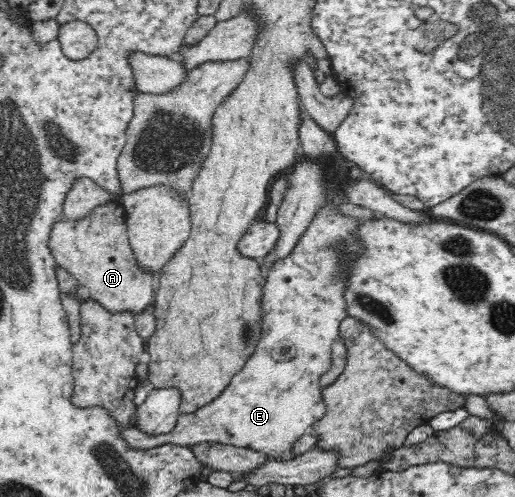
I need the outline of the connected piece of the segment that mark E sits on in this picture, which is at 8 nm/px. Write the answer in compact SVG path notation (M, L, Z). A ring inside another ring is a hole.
M331 189L331 203L323 208L318 214L317 217L308 225L308 229L305 229L305 233L300 237L298 244L294 247L290 256L286 257L282 261L278 261L272 269L268 270L265 277L265 283L262 288L262 321L261 324L261 334L260 339L258 340L257 346L255 347L254 353L247 359L247 362L244 364L244 367L232 378L232 381L227 385L227 388L214 400L209 401L206 405L203 405L201 408L198 408L194 413L188 413L186 415L179 415L178 423L176 427L172 429L170 433L164 433L164 435L148 435L147 433L142 433L136 427L122 428L119 431L119 436L122 438L122 441L128 445L130 450L146 450L158 447L166 442L172 442L172 444L183 445L183 447L190 447L192 444L199 444L200 442L218 442L226 445L233 445L240 448L249 448L256 452L261 452L264 455L271 455L270 459L278 460L289 460L290 458L296 457L292 454L292 444L296 439L301 435L308 432L311 425L315 424L321 417L324 417L326 406L321 394L321 389L323 386L320 385L319 379L320 376L330 367L331 364L331 347L335 343L336 339L339 338L339 327L343 320L348 317L346 312L346 302L343 298L343 293L345 289L345 283L348 279L349 273L345 270L345 265L341 261L342 251L347 251L345 255L356 255L360 253L360 242L354 240L355 227L360 223L358 219L352 217L342 217L337 214L334 210L334 206L337 206L341 203L348 202L348 199L343 195L340 190ZM345 241L341 247L345 247L344 250L336 252L336 247Z

